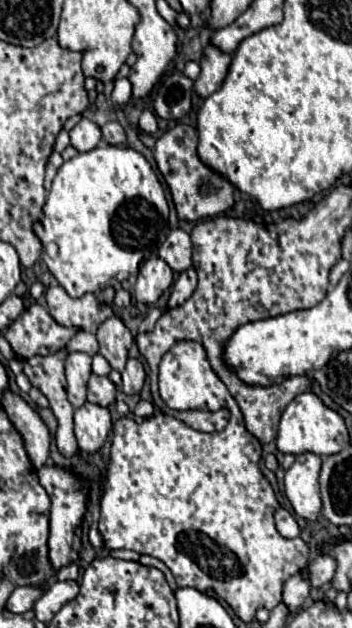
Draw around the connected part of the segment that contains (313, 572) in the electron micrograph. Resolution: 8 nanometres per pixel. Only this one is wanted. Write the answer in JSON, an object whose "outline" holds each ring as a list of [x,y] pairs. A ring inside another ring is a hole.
{"outline":[[[316,556],[308,562],[306,570],[310,574],[310,586],[320,588],[332,580],[332,576],[336,572],[336,562],[334,562],[334,558],[328,558],[328,556]]]}

